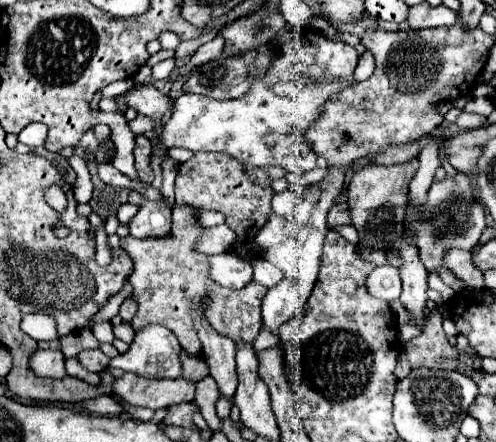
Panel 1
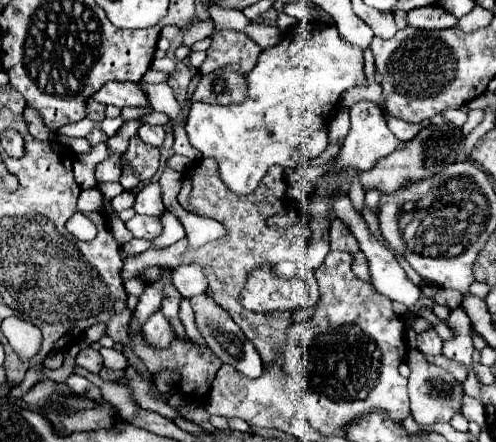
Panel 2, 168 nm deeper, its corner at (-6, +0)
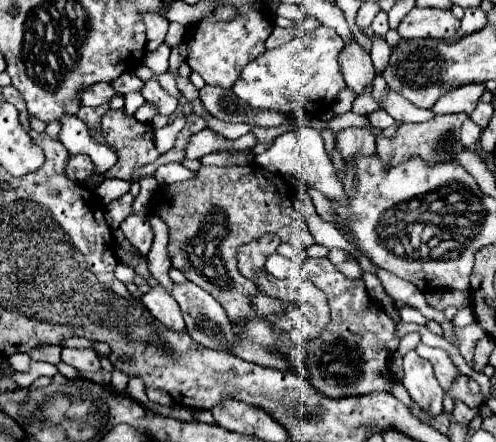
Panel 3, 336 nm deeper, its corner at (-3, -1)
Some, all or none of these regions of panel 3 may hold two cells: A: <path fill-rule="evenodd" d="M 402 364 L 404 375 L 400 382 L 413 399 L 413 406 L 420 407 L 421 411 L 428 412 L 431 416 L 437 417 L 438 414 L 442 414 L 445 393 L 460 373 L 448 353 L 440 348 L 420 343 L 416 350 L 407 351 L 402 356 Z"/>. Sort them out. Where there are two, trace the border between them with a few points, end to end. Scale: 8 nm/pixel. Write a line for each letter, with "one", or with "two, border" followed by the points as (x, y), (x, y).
A: two, border (416, 350), (431, 365), (434, 378), (445, 391)

